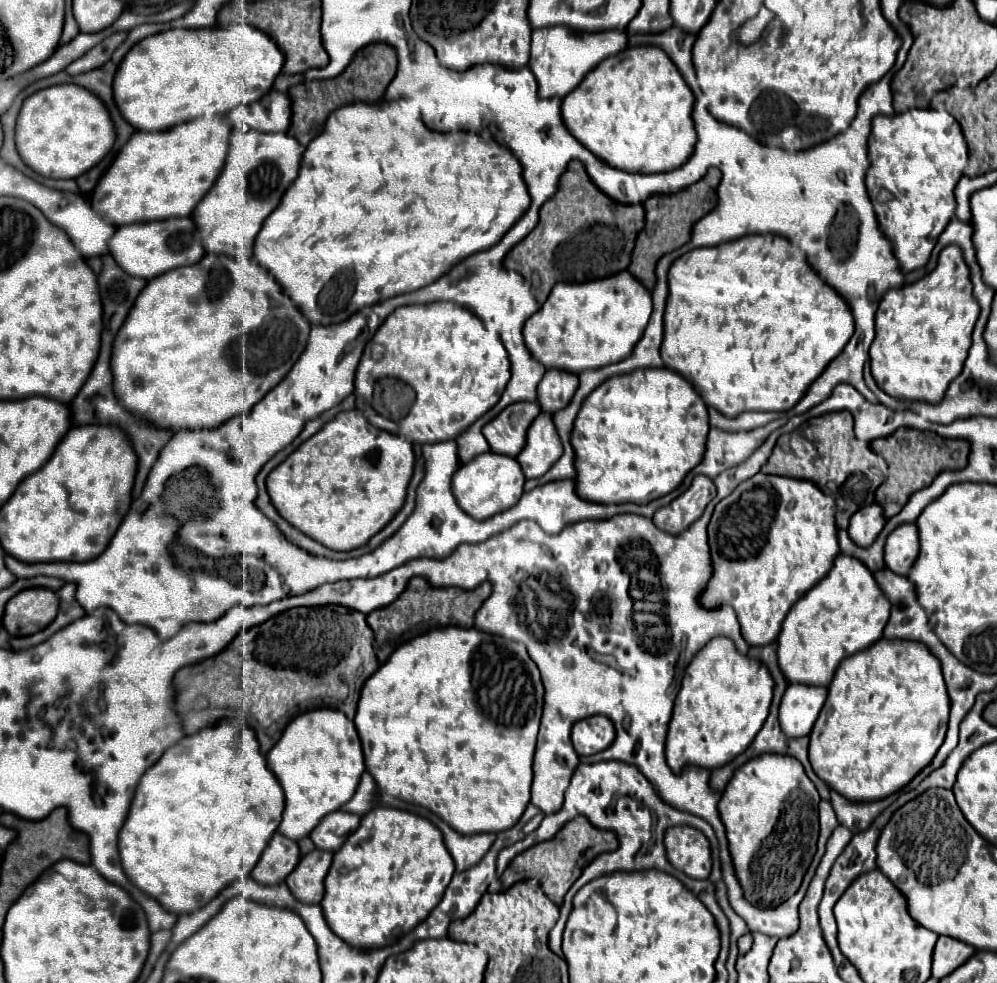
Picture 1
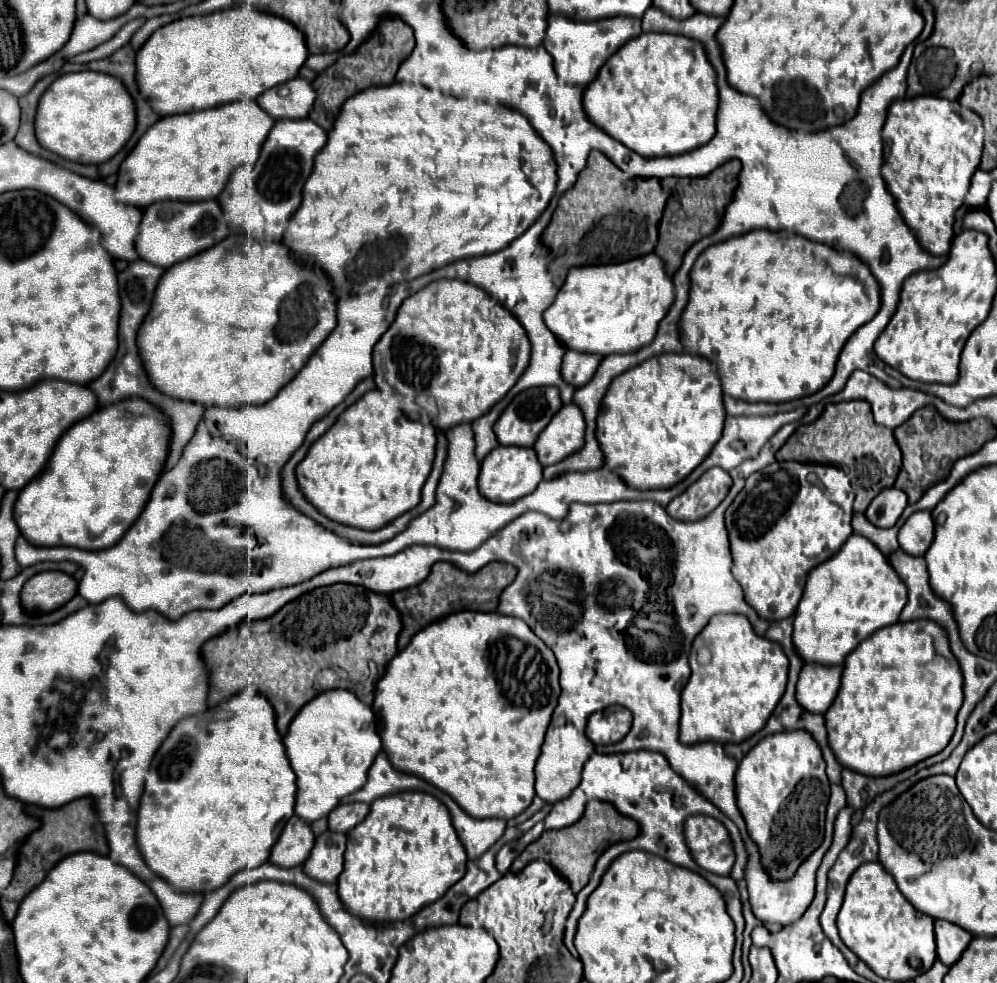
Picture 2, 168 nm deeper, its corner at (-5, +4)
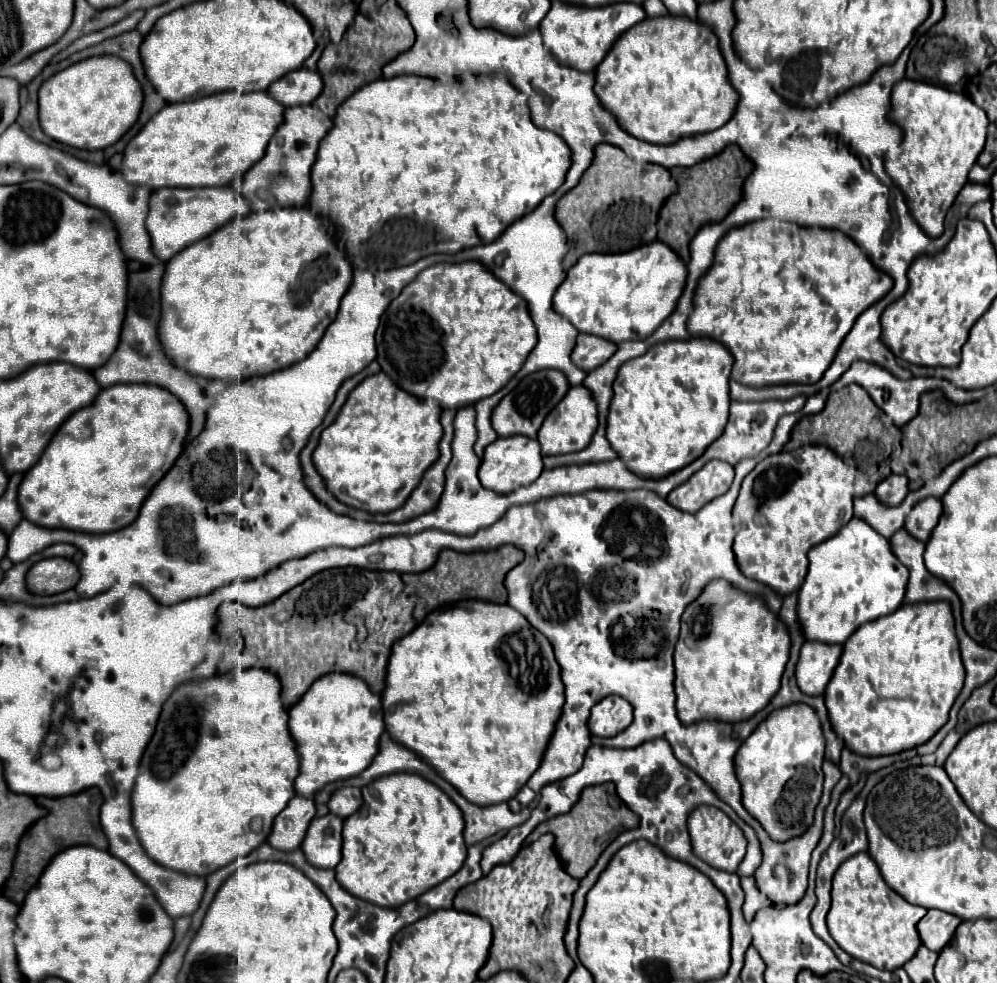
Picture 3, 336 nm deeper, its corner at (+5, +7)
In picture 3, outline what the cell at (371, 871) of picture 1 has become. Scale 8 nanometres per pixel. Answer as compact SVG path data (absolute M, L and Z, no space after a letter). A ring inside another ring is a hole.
M396 772L372 780L362 788L362 796L362 808L344 820L342 860L336 866L336 878L350 894L396 908L444 882L464 864L462 812L436 784L418 774Z

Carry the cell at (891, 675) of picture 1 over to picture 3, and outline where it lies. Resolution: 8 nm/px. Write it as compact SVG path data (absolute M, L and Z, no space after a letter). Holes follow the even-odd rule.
M916 602L902 604L896 612L864 624L848 638L840 664L826 686L824 698L830 720L844 744L864 756L896 754L930 740L946 722L948 712L964 684L964 664L960 658L960 642L954 630L950 602Z

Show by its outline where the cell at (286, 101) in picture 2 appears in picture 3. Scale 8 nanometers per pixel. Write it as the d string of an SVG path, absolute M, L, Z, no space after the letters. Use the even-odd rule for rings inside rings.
M298 68L288 72L284 78L274 82L268 92L284 106L298 106L298 104L310 104L316 100L316 96L322 92L324 82L322 76L316 70L310 68Z

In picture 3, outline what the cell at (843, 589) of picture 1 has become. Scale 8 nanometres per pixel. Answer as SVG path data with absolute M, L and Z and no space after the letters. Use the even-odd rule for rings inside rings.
M852 518L836 536L808 552L808 574L798 592L798 618L806 640L844 644L856 628L894 612L906 594L908 568L894 556L890 540L862 518Z

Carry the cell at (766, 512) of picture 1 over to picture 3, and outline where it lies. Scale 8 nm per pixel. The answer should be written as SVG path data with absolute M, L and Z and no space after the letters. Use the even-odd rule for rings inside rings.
M812 444L812 446L802 446L798 450L792 450L792 452L780 452L780 454L774 454L774 456L768 456L764 460L760 460L756 464L756 468L744 478L742 482L742 488L740 488L740 496L736 500L736 506L734 506L734 524L736 524L736 538L734 538L734 554L736 554L736 562L740 566L740 570L748 576L748 578L756 578L768 586L772 586L776 592L780 592L782 596L788 596L792 594L794 590L798 590L806 578L806 572L808 572L808 550L818 546L820 542L832 538L846 522L850 522L850 518L854 516L853 502L854 502L854 480L856 470L848 462L840 460L840 456L836 456L828 446L820 446L820 444Z

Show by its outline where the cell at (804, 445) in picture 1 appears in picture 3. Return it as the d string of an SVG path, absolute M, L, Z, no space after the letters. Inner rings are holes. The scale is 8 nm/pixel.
M846 386L838 392L832 392L828 396L826 408L818 414L804 416L796 428L792 430L790 442L784 446L784 450L796 450L806 444L826 444L836 454L844 458L850 466L856 466L856 488L854 494L866 496L872 494L884 478L892 474L890 470L890 456L894 452L894 438L898 434L898 428L892 424L892 420L874 404L874 400L868 396L868 392L862 386Z

